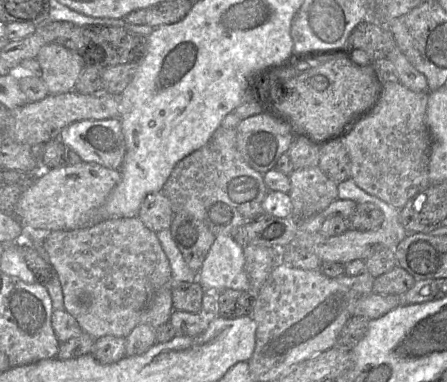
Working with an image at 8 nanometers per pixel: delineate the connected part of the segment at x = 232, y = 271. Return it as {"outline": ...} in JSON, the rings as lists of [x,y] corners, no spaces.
{"outline":[[[231,235],[215,236],[201,268],[197,282],[205,292],[218,293],[231,288],[231,283],[244,271],[243,248]]]}

